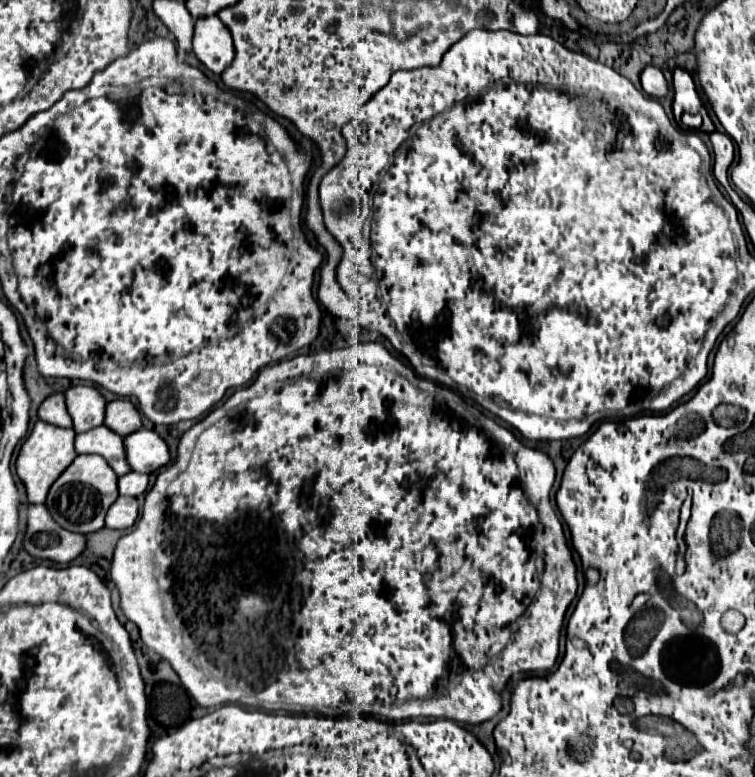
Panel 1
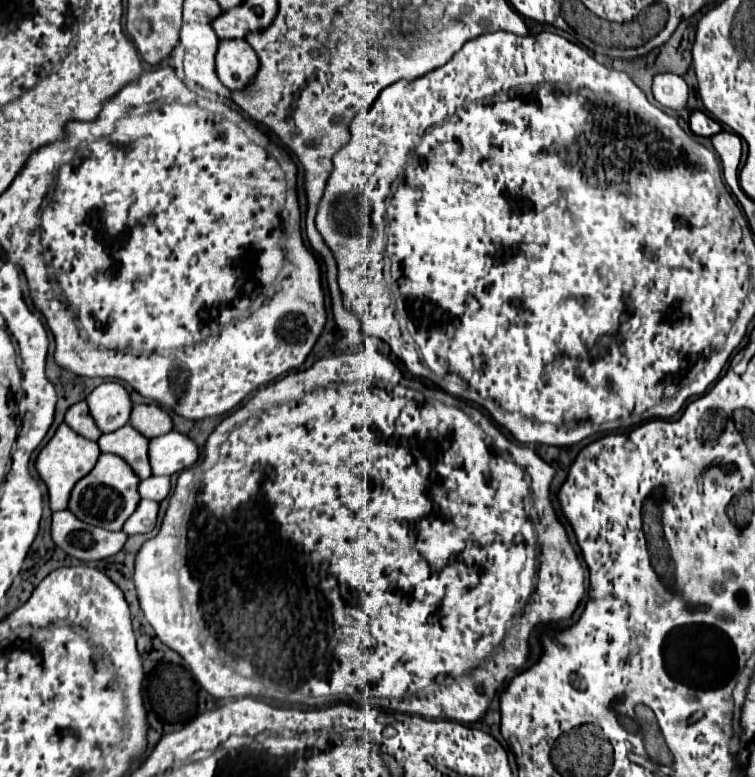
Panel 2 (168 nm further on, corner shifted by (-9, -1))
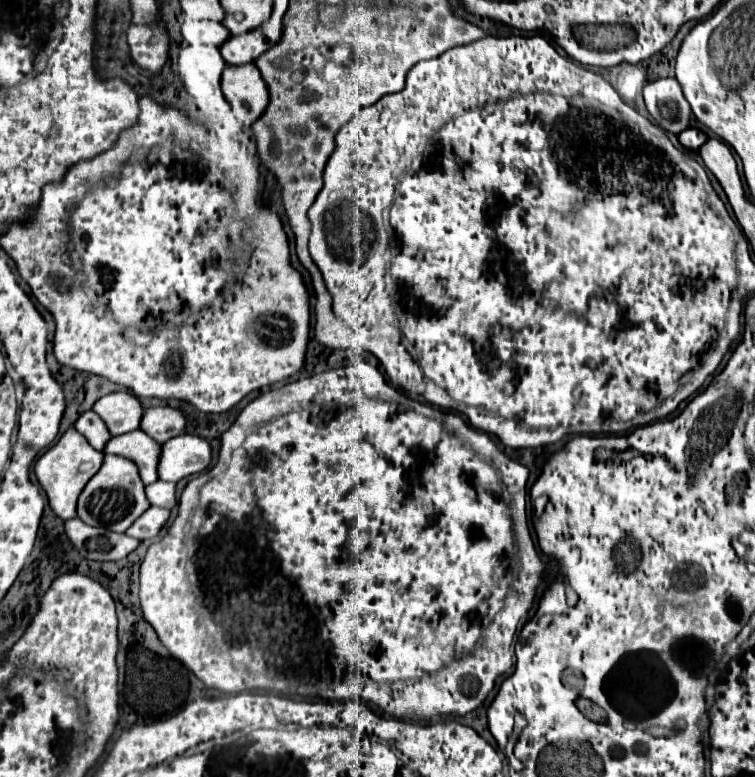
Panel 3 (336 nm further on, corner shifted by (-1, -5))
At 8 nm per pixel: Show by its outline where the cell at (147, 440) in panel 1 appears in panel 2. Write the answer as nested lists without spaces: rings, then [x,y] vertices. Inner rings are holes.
[[[172,430],[150,440],[148,456],[154,476],[172,476],[198,460],[198,448],[188,436]]]

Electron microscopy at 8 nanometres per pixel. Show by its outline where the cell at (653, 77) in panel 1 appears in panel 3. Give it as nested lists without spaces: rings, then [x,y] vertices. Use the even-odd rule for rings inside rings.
[[[660,78],[644,86],[644,100],[654,122],[672,134],[690,126],[690,104],[686,102],[676,78]]]

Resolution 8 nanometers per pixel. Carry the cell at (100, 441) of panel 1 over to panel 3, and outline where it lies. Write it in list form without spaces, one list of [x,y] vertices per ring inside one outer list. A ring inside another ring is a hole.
[[[142,430],[110,438],[104,450],[104,454],[118,454],[134,460],[144,484],[152,484],[158,480],[158,452],[162,452],[162,446]]]

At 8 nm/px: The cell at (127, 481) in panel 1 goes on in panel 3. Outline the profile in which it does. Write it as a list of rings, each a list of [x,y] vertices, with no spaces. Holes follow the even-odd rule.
[[[158,480],[150,486],[146,486],[146,496],[150,500],[152,506],[160,506],[160,508],[174,508],[176,506],[176,484],[174,482],[164,482]]]

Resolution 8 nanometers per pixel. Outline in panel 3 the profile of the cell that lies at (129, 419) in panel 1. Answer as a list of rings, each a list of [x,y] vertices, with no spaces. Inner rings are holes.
[[[156,406],[148,408],[144,412],[140,430],[144,430],[148,436],[164,444],[166,440],[180,436],[186,428],[186,416],[180,410],[168,408],[168,406]]]

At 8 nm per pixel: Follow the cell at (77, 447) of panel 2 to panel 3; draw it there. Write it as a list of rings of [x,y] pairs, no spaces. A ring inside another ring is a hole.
[[[68,428],[66,434],[62,434],[62,438],[58,440],[58,444],[54,444],[34,466],[34,472],[38,476],[40,486],[44,488],[46,496],[48,496],[48,504],[50,508],[62,518],[62,520],[70,520],[76,518],[76,502],[78,496],[82,492],[82,488],[88,484],[88,480],[100,470],[104,460],[104,454],[94,450],[88,440],[76,430],[76,428]]]

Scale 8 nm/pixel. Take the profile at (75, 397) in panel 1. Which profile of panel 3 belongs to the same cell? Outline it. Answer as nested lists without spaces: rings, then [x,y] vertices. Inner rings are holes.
[[[112,392],[94,404],[94,412],[106,422],[112,436],[140,428],[144,408],[132,392]]]

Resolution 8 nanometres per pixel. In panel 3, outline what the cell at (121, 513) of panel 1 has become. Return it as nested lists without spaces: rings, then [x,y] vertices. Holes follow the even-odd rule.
[[[152,506],[126,530],[126,534],[132,538],[138,538],[138,540],[156,538],[160,534],[160,530],[164,528],[164,524],[168,522],[168,518],[170,518],[170,510]]]

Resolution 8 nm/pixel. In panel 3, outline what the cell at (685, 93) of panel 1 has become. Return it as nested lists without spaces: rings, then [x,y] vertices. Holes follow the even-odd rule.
[[[688,128],[688,130],[684,130],[682,134],[678,134],[678,140],[680,140],[680,144],[682,144],[684,148],[688,148],[688,150],[692,150],[692,152],[698,152],[700,146],[702,146],[708,138],[706,138],[704,132],[700,132],[700,130],[696,130],[696,128]]]

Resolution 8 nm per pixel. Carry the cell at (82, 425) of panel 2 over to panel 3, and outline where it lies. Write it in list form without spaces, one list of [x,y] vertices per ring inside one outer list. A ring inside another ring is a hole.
[[[90,410],[90,412],[84,412],[84,414],[78,418],[78,422],[74,424],[74,428],[76,428],[80,434],[86,436],[86,440],[90,442],[92,448],[96,448],[96,450],[100,450],[100,452],[104,452],[106,442],[112,438],[110,432],[106,430],[104,422],[100,420],[100,416],[98,416],[96,412],[92,412],[92,410]]]

